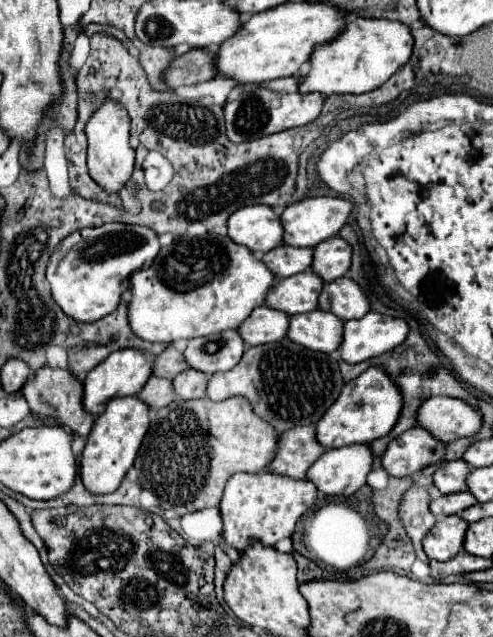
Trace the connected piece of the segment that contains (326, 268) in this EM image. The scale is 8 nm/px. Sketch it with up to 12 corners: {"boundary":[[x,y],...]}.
{"boundary":[[331,237],[313,249],[311,269],[325,283],[347,275],[351,247]]}

